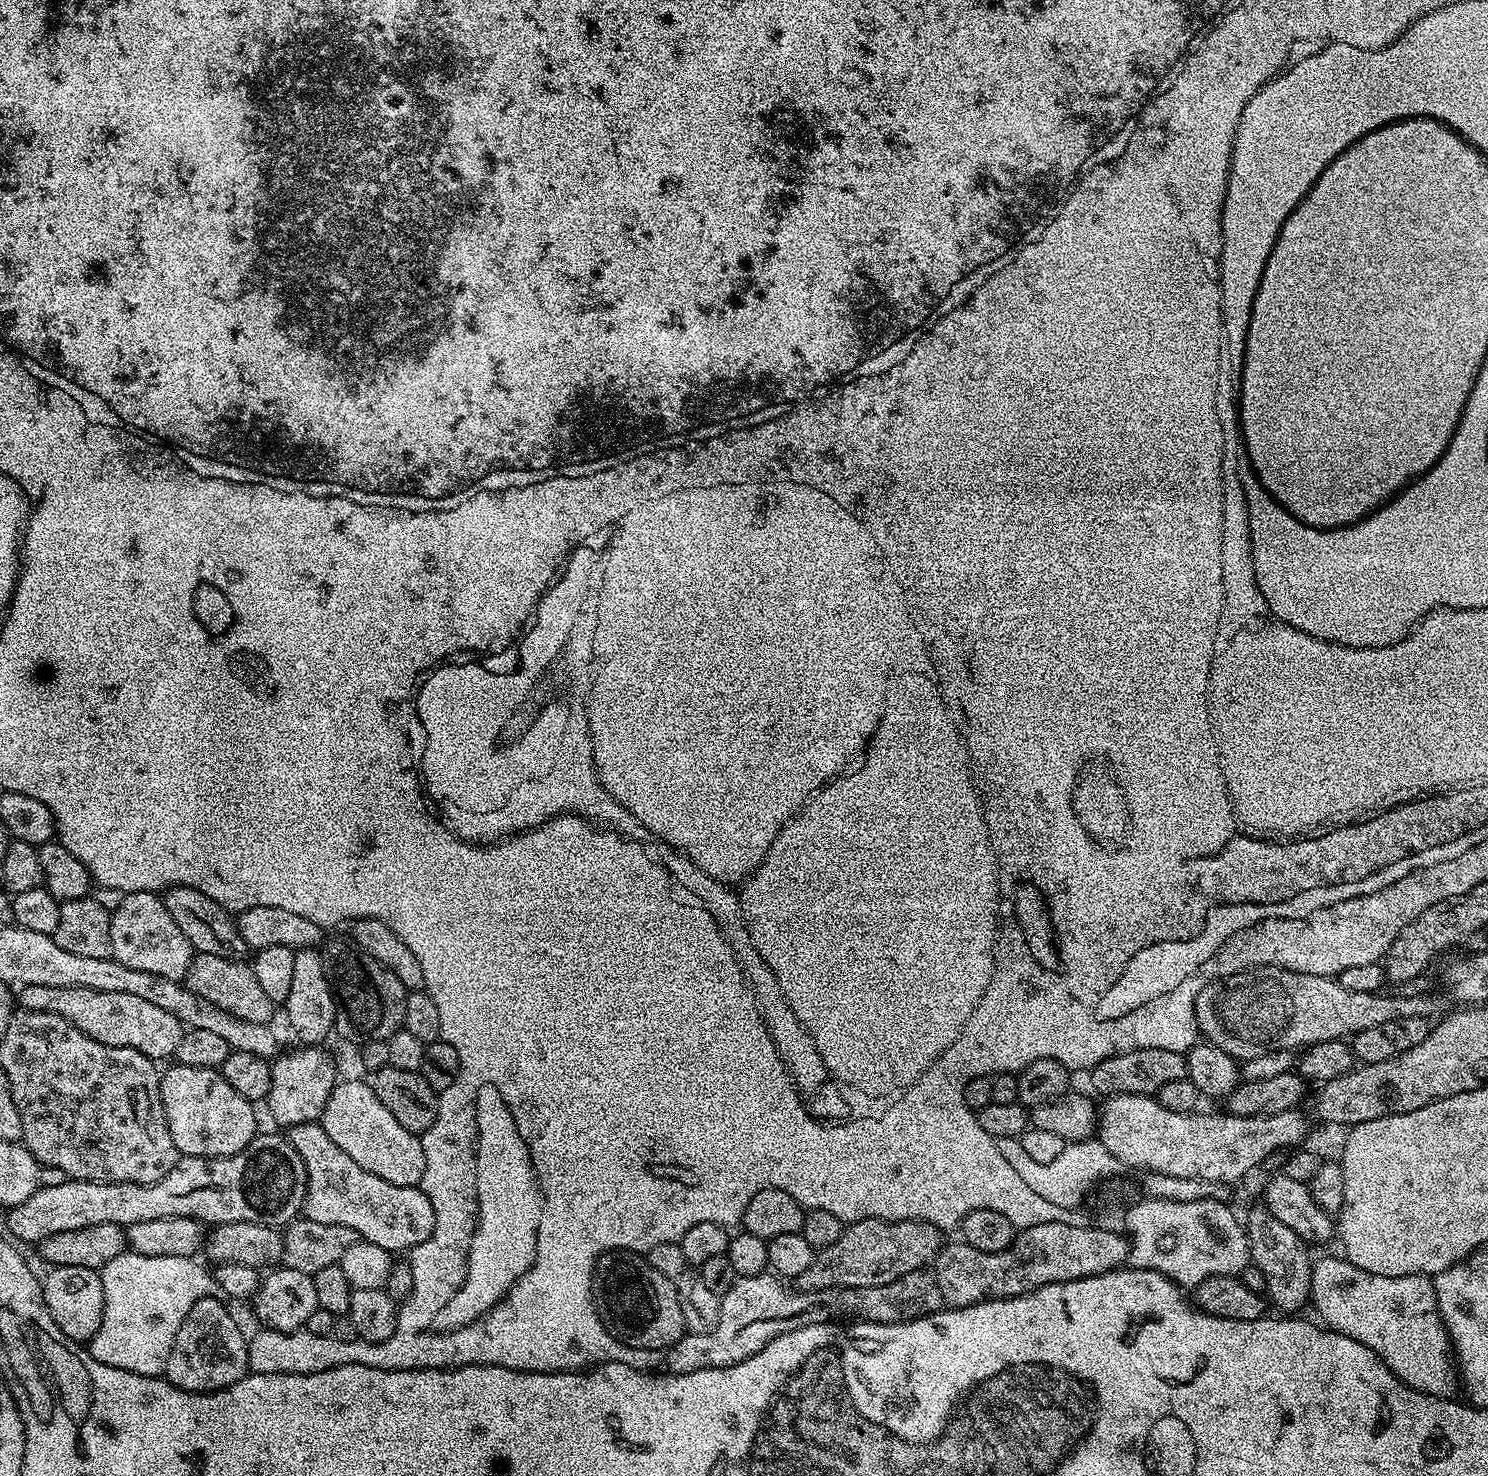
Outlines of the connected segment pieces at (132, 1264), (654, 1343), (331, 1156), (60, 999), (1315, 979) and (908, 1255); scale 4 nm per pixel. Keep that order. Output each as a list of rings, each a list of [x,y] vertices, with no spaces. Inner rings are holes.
[[[126,1250],[118,1254],[118,1258],[110,1258],[103,1268],[99,1269],[104,1291],[104,1313],[102,1326],[87,1341],[86,1347],[92,1357],[98,1362],[106,1362],[106,1366],[118,1366],[118,1370],[130,1370],[143,1376],[163,1377],[166,1370],[166,1358],[170,1358],[170,1350],[174,1350],[174,1338],[178,1338],[178,1330],[182,1330],[182,1322],[186,1314],[198,1302],[207,1296],[221,1295],[218,1282],[212,1277],[211,1271],[199,1264],[199,1259],[162,1258],[147,1256]]]
[[[613,1250],[605,1252],[596,1261],[596,1266],[592,1269],[592,1303],[596,1305],[596,1313],[600,1316],[600,1321],[608,1327],[608,1331],[632,1348],[667,1350],[686,1335],[682,1302],[678,1302],[675,1283],[658,1274],[658,1270],[654,1270],[654,1266],[650,1266],[643,1255],[635,1252]]]
[[[323,1123],[289,1128],[286,1138],[294,1150],[298,1150],[302,1166],[306,1166],[303,1219],[326,1222],[326,1226],[346,1226],[354,1230],[359,1239],[374,1242],[374,1246],[382,1246],[382,1250],[393,1254],[407,1253],[430,1238],[434,1230],[434,1206],[421,1188],[394,1186],[394,1182],[386,1182],[386,1178],[362,1170],[362,1166],[326,1134]]]
[[[23,985],[18,992],[18,1004],[25,1012],[49,1012],[66,1018],[82,1034],[106,1046],[138,1050],[138,1054],[153,1062],[175,1057],[178,1042],[182,1042],[185,1027],[166,1010],[152,1005],[134,994],[114,994],[110,990],[89,988],[59,988],[58,986]]]
[[[1249,968],[1222,980],[1214,980],[1200,991],[1196,999],[1196,1026],[1199,1035],[1207,1043],[1226,1050],[1238,1062],[1258,1058],[1258,1054],[1267,1052],[1291,1052],[1303,1050],[1318,1042],[1351,1038],[1362,1030],[1371,1030],[1385,1022],[1394,1022],[1394,1018],[1414,1018],[1423,1016],[1432,1018],[1440,1004],[1432,994],[1420,997],[1402,997],[1399,994],[1384,996],[1383,991],[1359,993],[1346,990],[1336,978],[1298,974],[1285,968]]]
[[[854,1220],[845,1227],[842,1238],[834,1246],[826,1246],[817,1252],[814,1262],[804,1273],[798,1274],[794,1284],[802,1292],[821,1292],[831,1288],[865,1288],[886,1286],[922,1266],[926,1266],[940,1253],[946,1243],[945,1233],[921,1220]]]

